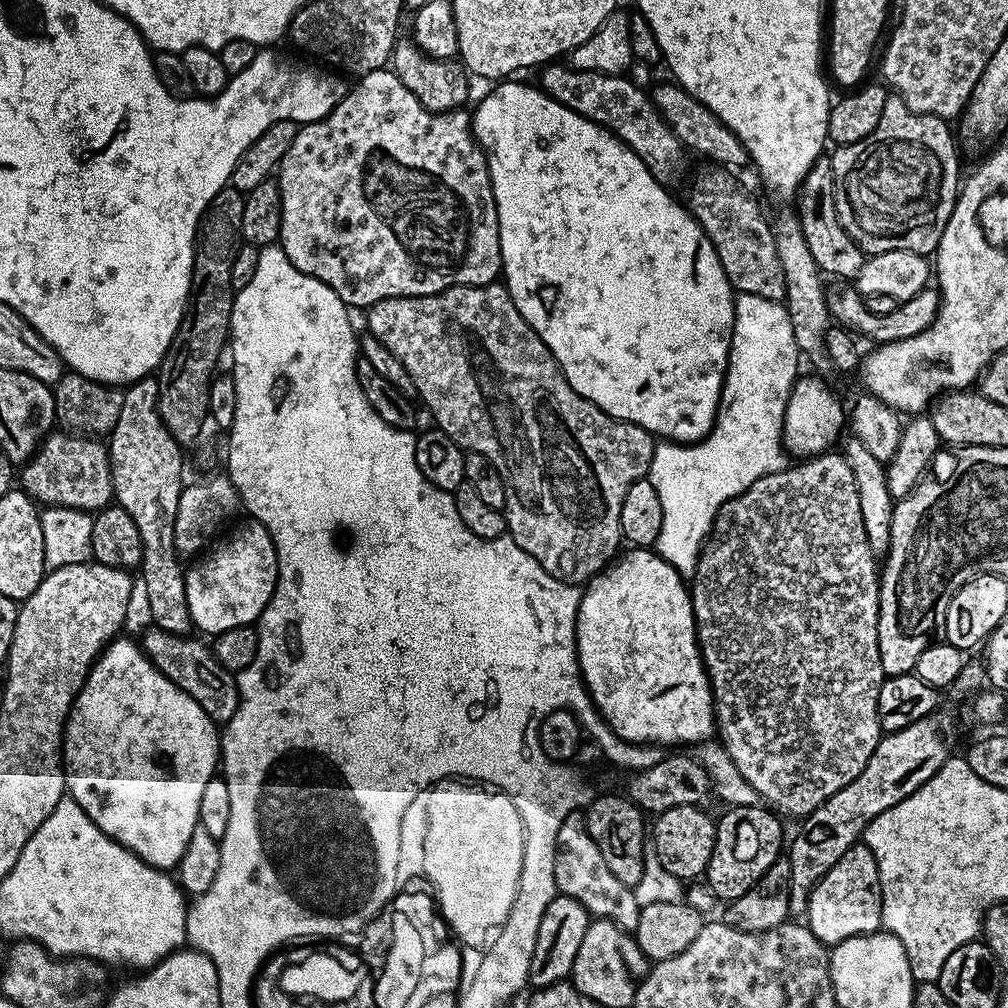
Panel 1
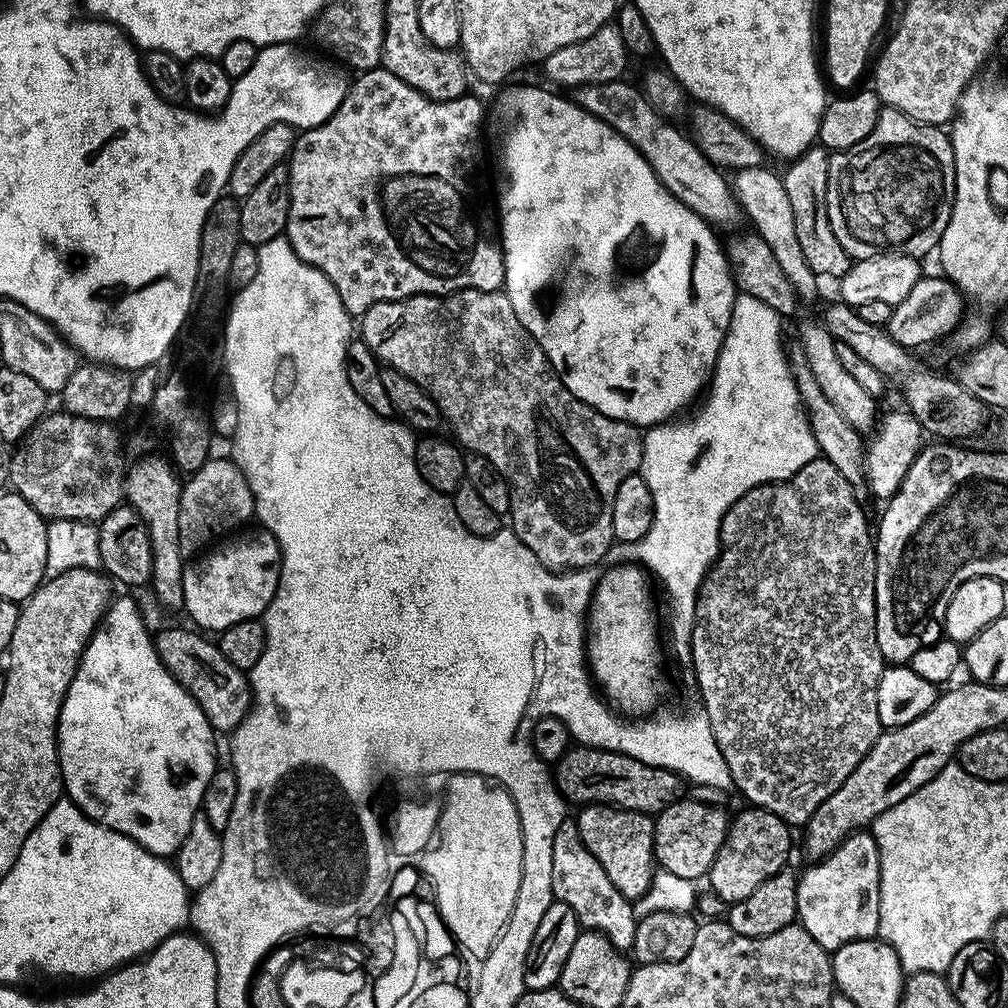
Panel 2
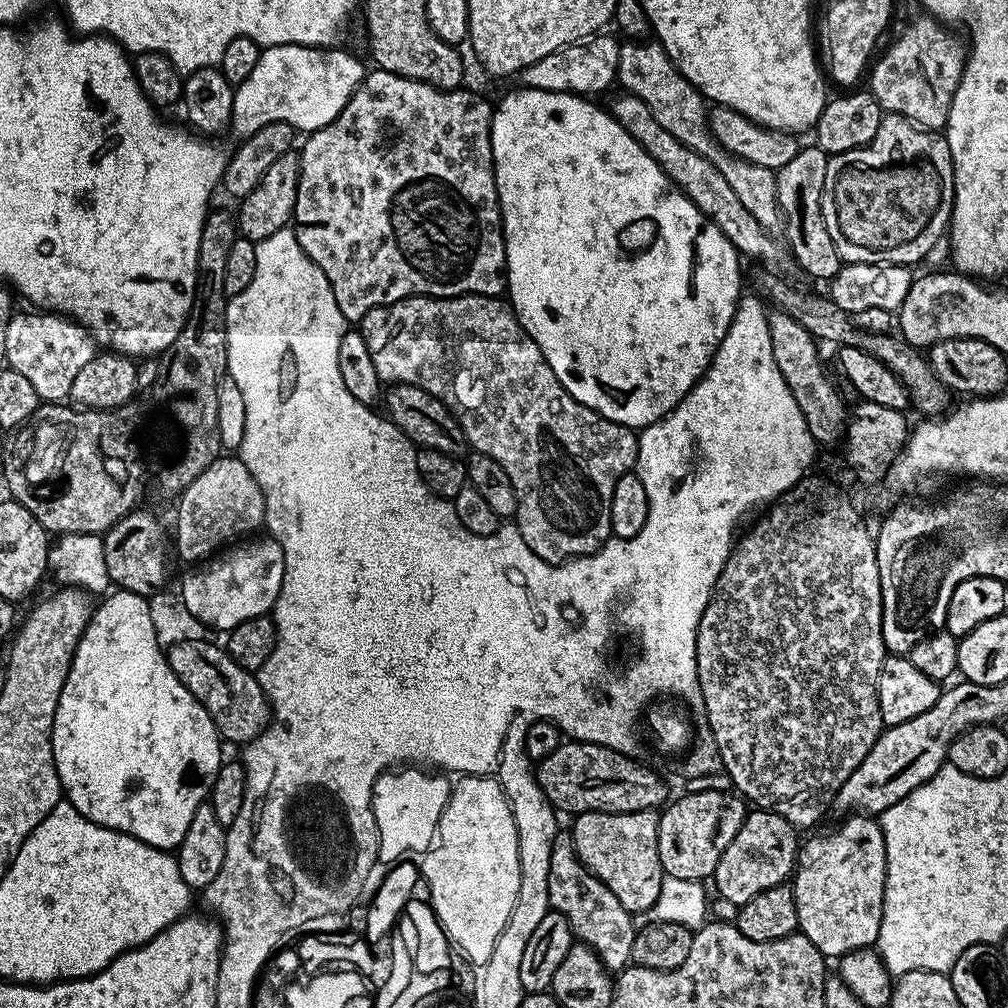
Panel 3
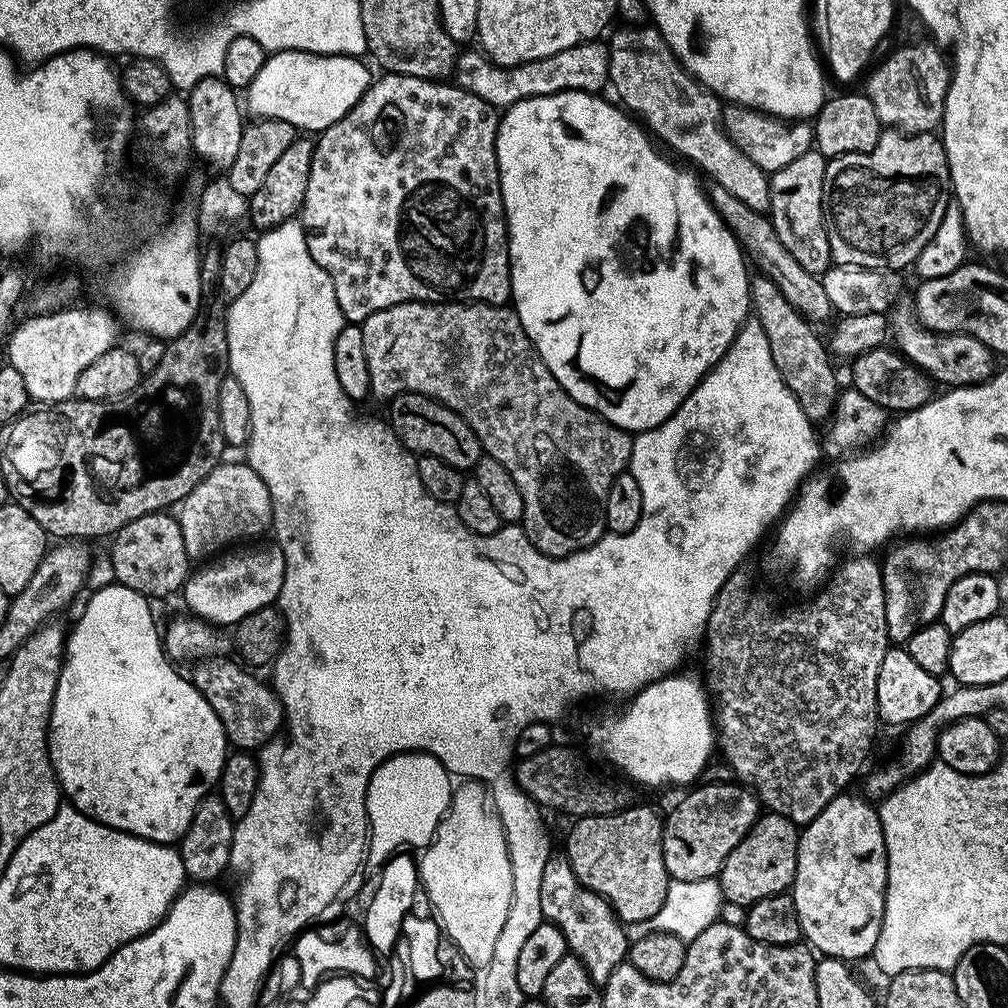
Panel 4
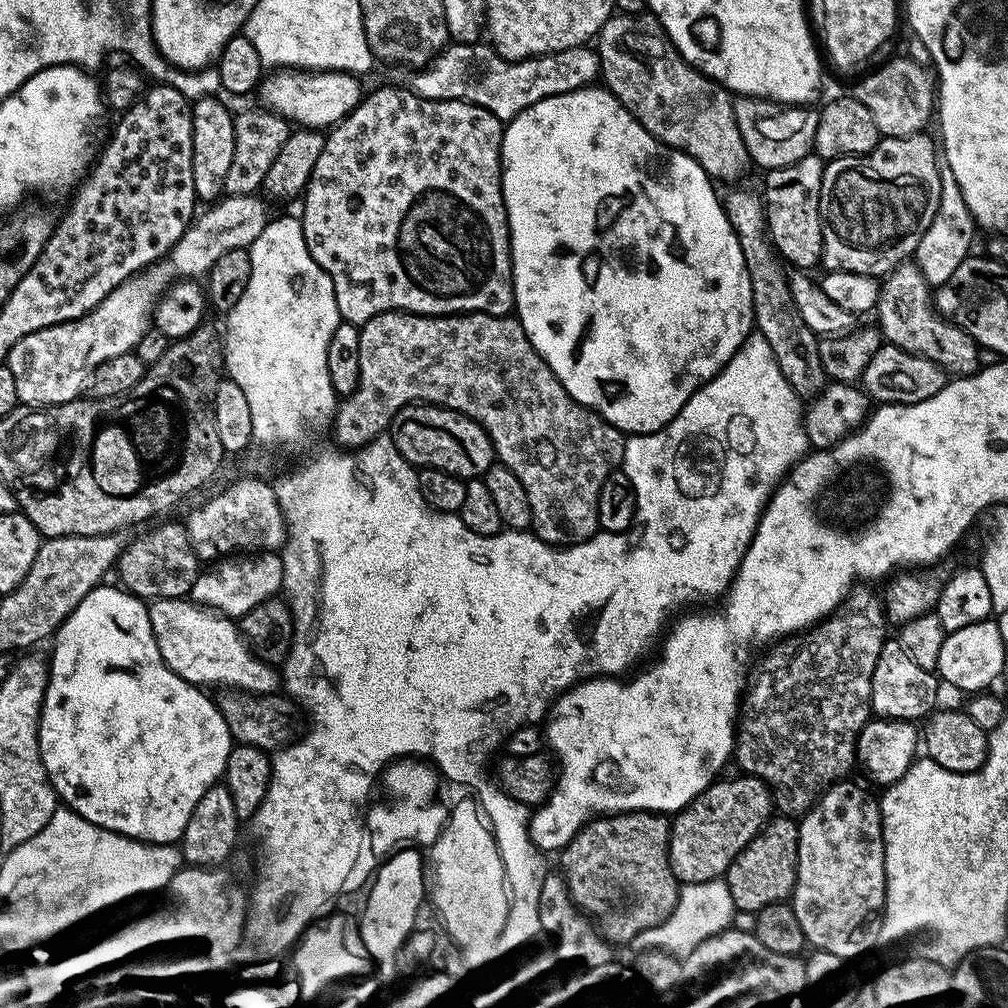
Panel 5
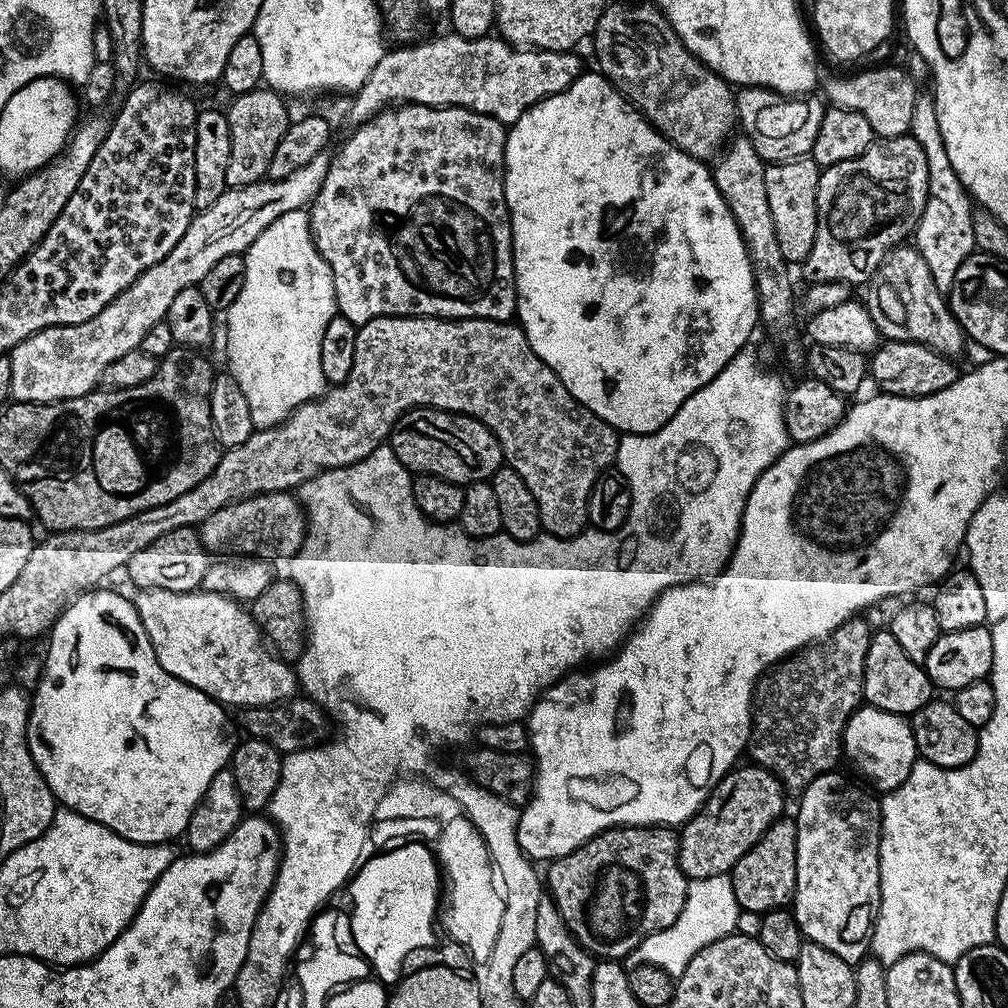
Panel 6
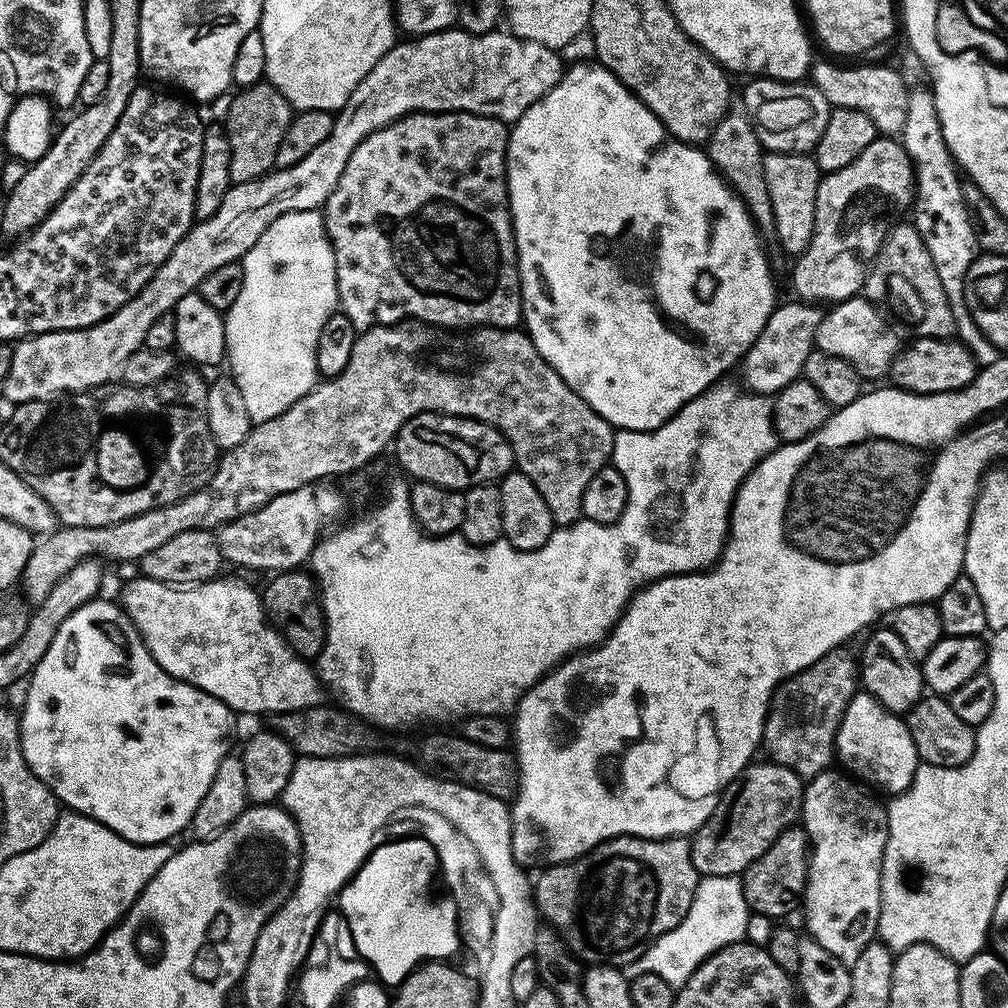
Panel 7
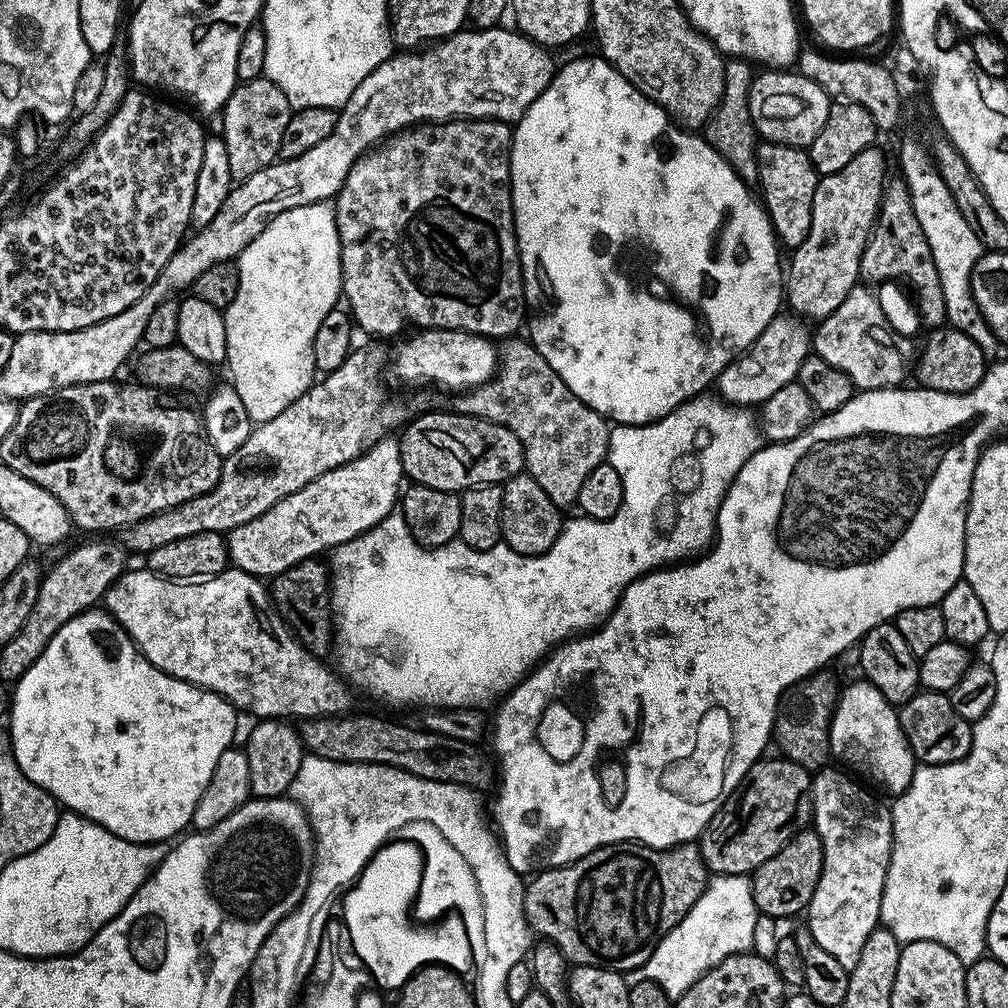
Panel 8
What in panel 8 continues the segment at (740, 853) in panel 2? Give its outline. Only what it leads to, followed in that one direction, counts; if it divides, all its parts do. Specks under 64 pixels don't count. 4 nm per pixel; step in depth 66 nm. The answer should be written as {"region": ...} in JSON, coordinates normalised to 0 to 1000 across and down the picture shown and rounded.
{"region":[[[809,823],[794,825],[791,829],[789,826],[766,851],[756,855],[756,859],[745,866],[746,890],[751,906],[771,911],[786,909],[789,905],[797,906],[810,882],[814,859],[815,843]]]}

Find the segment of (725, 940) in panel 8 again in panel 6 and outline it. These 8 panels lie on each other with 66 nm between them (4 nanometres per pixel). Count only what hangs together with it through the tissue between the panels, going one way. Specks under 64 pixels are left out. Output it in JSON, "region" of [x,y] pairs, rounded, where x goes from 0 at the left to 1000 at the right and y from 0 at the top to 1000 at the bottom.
{"region":[[[725,868],[705,869],[684,876],[681,895],[677,899],[677,907],[661,923],[653,923],[645,927],[632,938],[625,947],[619,949],[620,961],[644,956],[661,962],[669,970],[675,969],[681,962],[685,950],[692,946],[704,935],[712,935],[718,929],[730,925],[732,907],[736,904],[734,896],[728,891],[728,879]]]}

